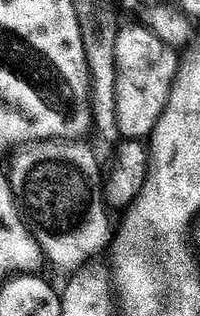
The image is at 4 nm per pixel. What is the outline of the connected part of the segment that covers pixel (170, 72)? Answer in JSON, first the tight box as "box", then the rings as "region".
{"box":[114,26,179,141],"region":[[[146,26],[122,27],[114,46],[117,67],[114,105],[117,108],[118,129],[124,139],[144,141],[152,137],[163,110],[167,110],[167,102],[177,77],[179,56],[171,45],[161,41]]]}

